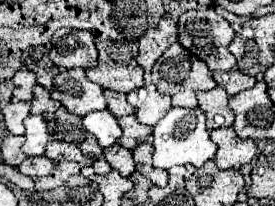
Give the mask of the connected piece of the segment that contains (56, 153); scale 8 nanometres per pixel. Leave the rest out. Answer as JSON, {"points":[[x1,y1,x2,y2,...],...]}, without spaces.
{"points":[[51,141,51,143,47,145,45,155,47,155,49,159,53,159,53,161,63,161,63,159,77,161,77,163,81,163,83,167,87,167,87,165,93,163,93,159,85,157,77,145,67,143,67,141]]}

